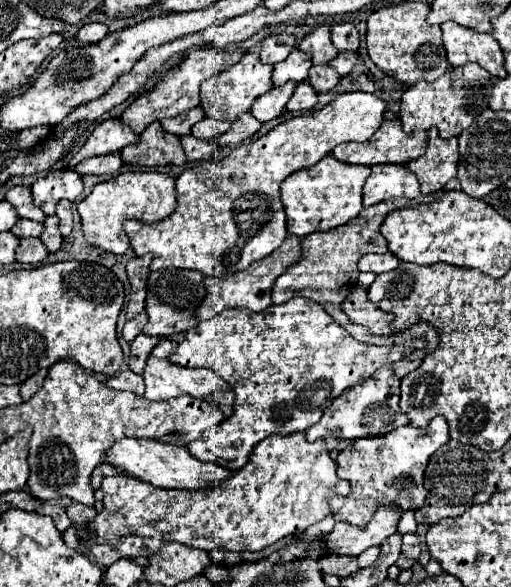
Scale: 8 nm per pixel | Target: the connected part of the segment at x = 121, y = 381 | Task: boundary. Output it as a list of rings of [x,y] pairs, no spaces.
[[[122,371],[116,373],[114,377],[110,377],[106,381],[106,385],[110,389],[120,389],[120,391],[132,391],[136,395],[144,395],[144,379],[142,375],[136,375],[132,371]]]

